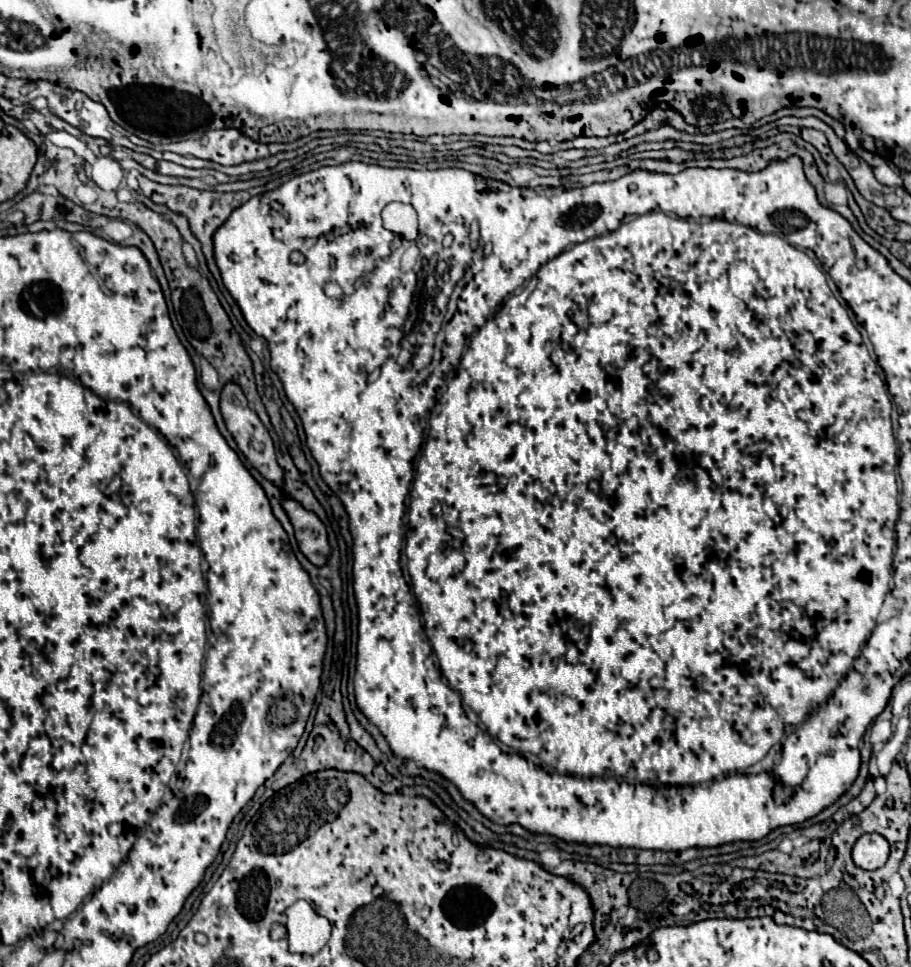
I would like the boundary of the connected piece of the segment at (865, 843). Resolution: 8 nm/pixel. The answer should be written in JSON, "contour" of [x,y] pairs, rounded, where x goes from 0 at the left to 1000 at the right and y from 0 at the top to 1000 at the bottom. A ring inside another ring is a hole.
{"contour":[[[951,861],[951,863],[946,863],[940,870],[937,878],[935,878],[937,892],[942,897],[946,897],[946,899],[953,899],[953,901],[966,899],[973,892],[975,884],[977,884],[977,874],[964,861]]]}

